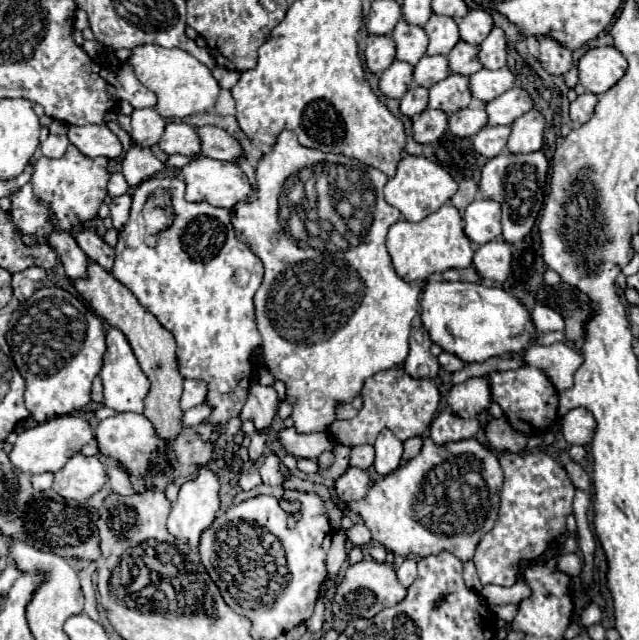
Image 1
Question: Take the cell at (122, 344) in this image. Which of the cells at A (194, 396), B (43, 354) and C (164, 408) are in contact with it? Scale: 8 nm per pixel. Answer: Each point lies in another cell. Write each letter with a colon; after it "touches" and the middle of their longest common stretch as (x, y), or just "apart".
A: apart
B: touches (104, 351)
C: touches (136, 360)

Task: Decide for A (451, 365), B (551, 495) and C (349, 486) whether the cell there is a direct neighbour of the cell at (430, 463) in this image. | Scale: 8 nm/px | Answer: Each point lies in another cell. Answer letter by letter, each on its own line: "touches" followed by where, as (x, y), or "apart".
A: apart
B: touches (498, 506)
C: touches (358, 500)

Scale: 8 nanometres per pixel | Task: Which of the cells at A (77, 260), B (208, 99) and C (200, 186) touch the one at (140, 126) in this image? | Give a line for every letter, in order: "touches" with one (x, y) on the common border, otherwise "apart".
A: apart
B: touches (159, 114)
C: apart

